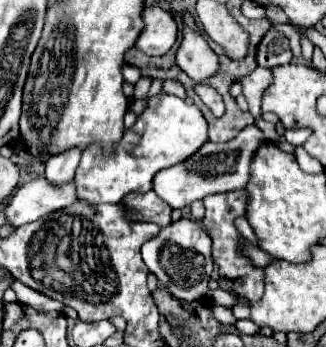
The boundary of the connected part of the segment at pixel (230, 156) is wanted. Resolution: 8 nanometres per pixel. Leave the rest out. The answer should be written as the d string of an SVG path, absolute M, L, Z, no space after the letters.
M258 126L244 128L234 140L224 144L212 144L206 142L198 154L188 158L188 162L182 162L180 166L170 166L168 170L160 170L154 178L154 192L172 208L184 208L190 206L194 200L202 200L210 194L220 192L232 192L246 188L250 180L250 162L256 154L256 150L264 144L264 134Z

